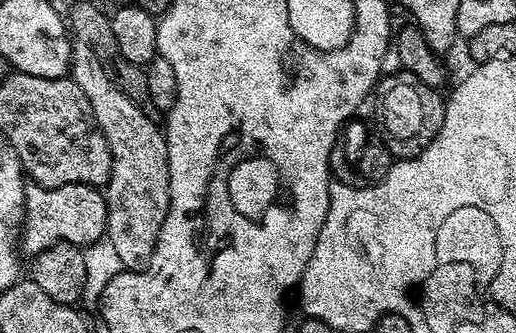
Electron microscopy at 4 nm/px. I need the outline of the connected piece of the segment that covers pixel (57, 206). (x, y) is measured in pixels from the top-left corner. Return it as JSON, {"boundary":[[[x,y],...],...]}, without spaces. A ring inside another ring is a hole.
{"boundary":[[[90,185],[29,186],[24,196],[24,210],[22,247],[25,252],[39,253],[55,243],[73,243],[76,247],[88,249],[91,243],[99,239],[101,242],[108,229],[108,201],[105,192]]]}

